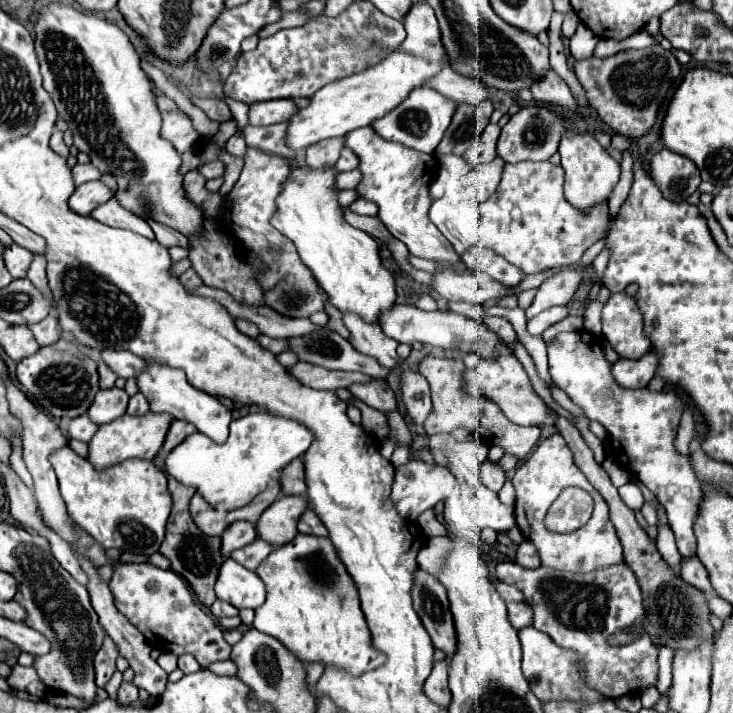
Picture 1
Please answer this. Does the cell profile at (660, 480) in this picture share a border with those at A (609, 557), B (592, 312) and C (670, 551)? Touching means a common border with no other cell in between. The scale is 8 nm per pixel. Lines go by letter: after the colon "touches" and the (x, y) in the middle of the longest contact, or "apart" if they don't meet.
A: apart
B: touches (591, 333)
C: touches (675, 542)

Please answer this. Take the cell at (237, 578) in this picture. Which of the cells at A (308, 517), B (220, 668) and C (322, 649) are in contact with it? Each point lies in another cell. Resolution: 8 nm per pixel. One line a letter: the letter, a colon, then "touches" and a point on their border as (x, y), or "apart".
A: apart
B: apart
C: touches (265, 589)

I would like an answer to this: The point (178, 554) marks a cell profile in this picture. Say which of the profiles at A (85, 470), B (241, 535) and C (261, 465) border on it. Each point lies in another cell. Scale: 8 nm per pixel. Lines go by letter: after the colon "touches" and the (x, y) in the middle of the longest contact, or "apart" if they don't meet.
A: touches (169, 513)
B: touches (220, 548)
C: touches (181, 483)

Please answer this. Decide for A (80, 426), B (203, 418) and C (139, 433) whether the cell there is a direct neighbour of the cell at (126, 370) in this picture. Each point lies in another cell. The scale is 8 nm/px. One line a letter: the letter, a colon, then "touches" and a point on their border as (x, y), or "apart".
A: apart
B: touches (143, 369)
C: apart

